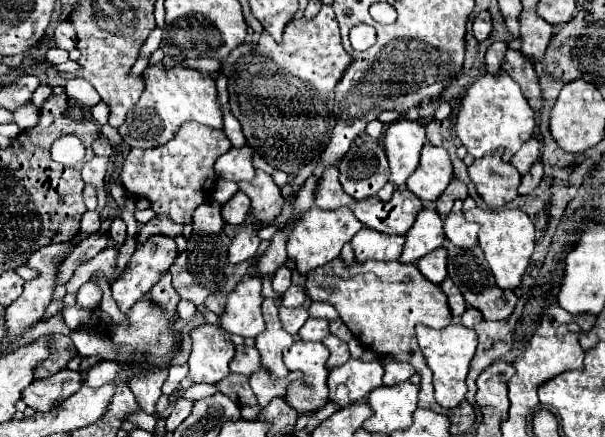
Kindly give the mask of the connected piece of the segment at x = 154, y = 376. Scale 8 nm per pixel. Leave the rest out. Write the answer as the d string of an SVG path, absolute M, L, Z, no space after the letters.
M161 370L161 372L149 372L143 378L135 378L129 384L129 388L133 390L137 404L143 412L155 414L155 404L161 396L161 386L163 386L165 378L167 378L167 370Z

